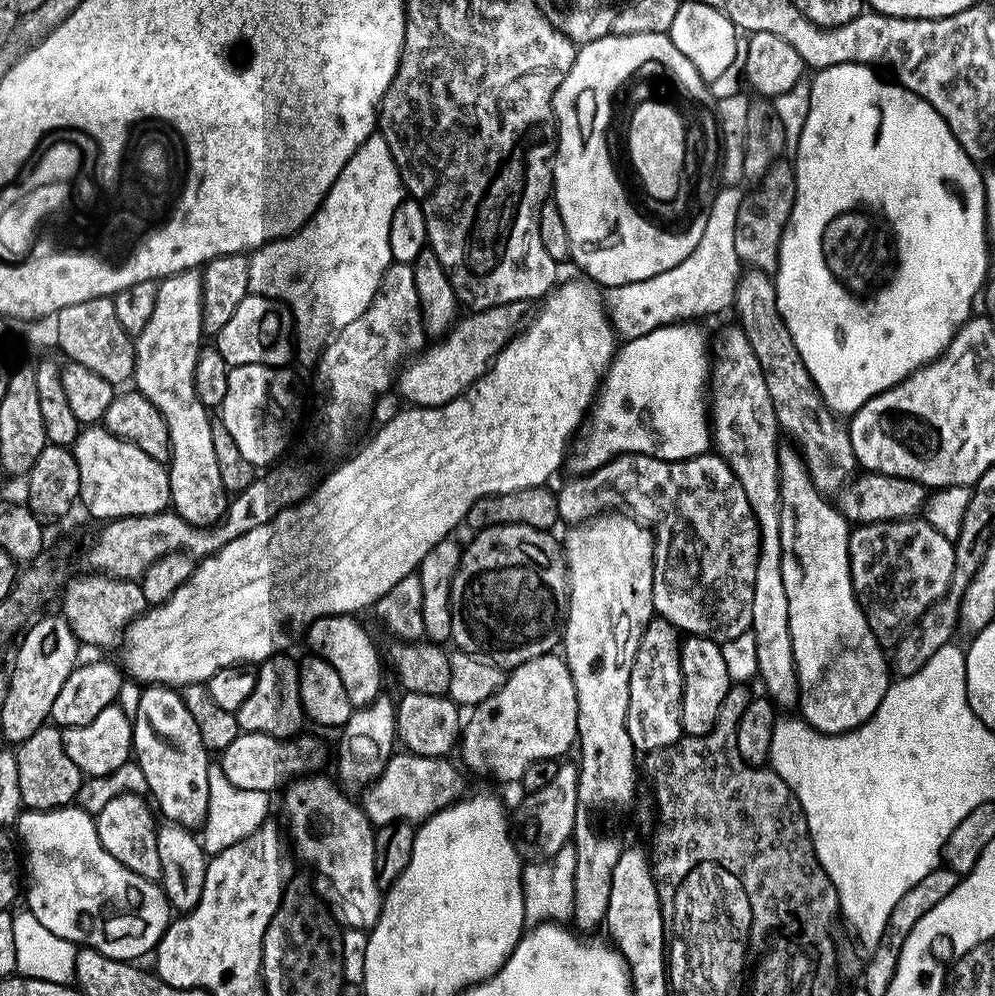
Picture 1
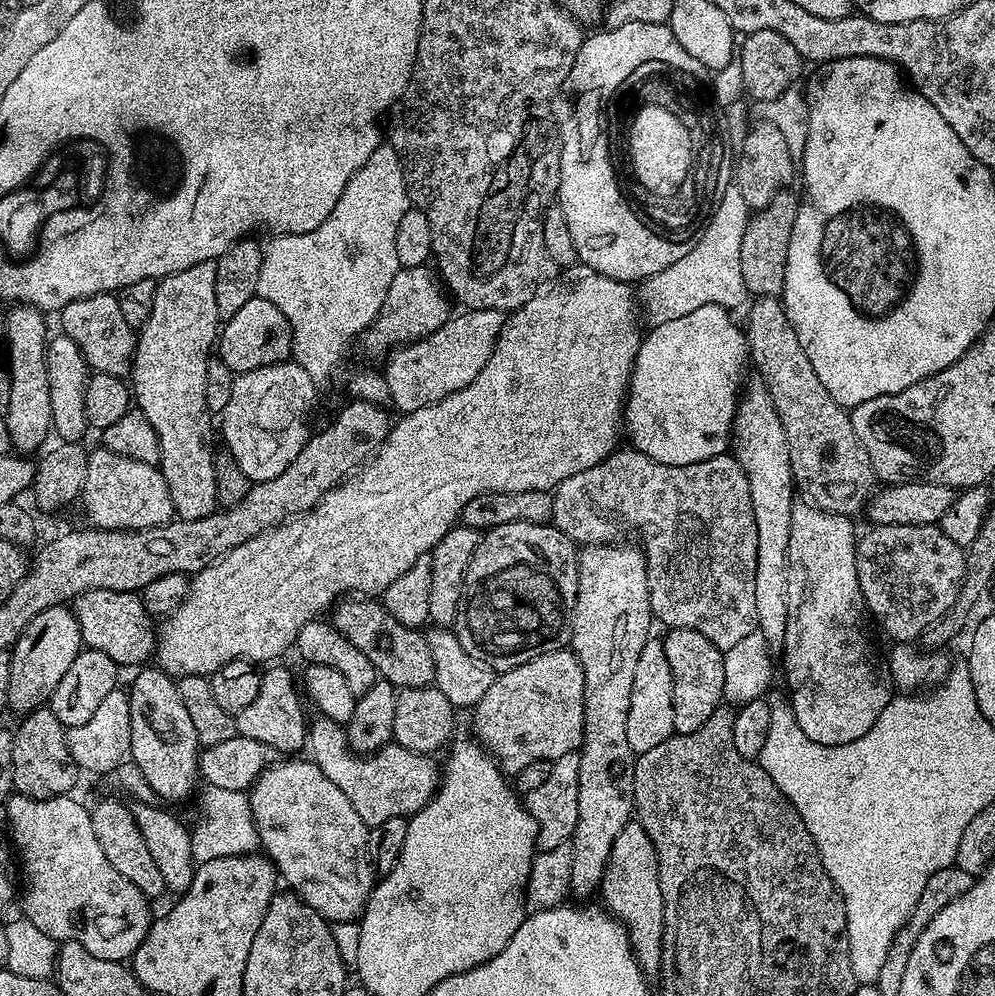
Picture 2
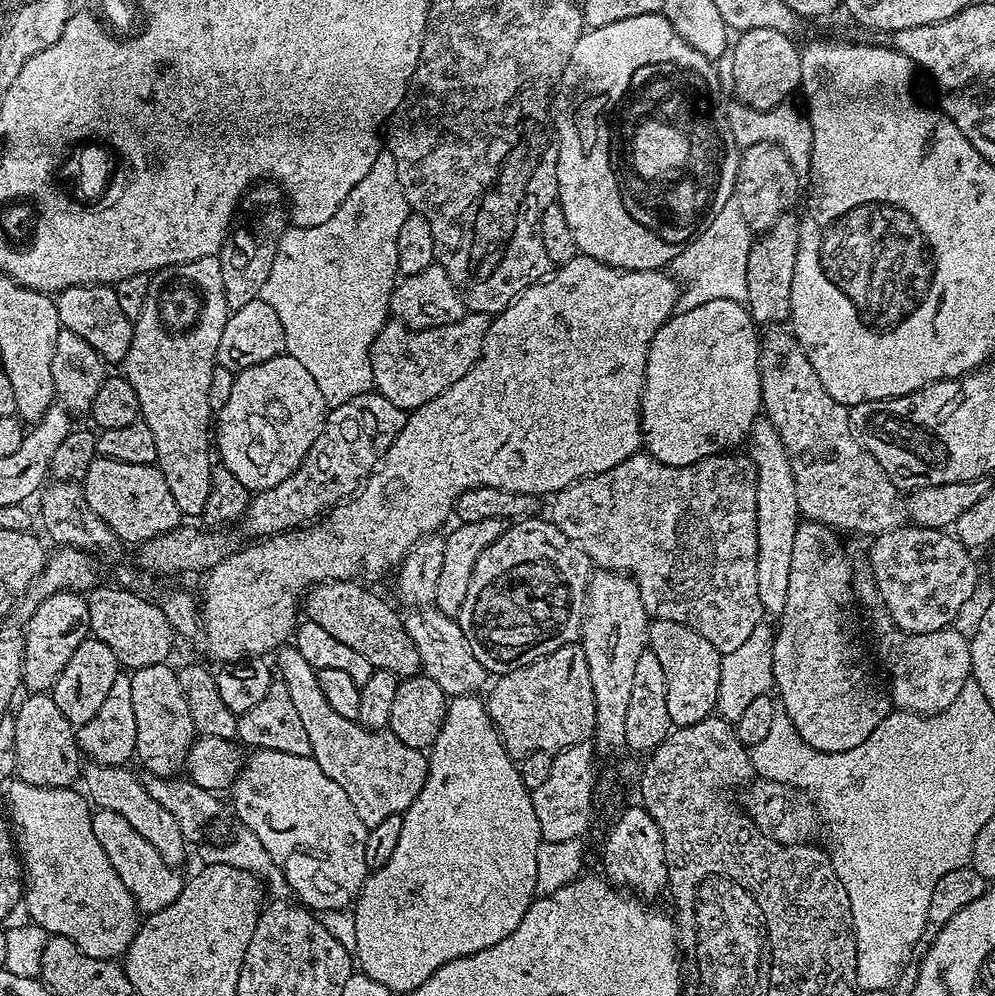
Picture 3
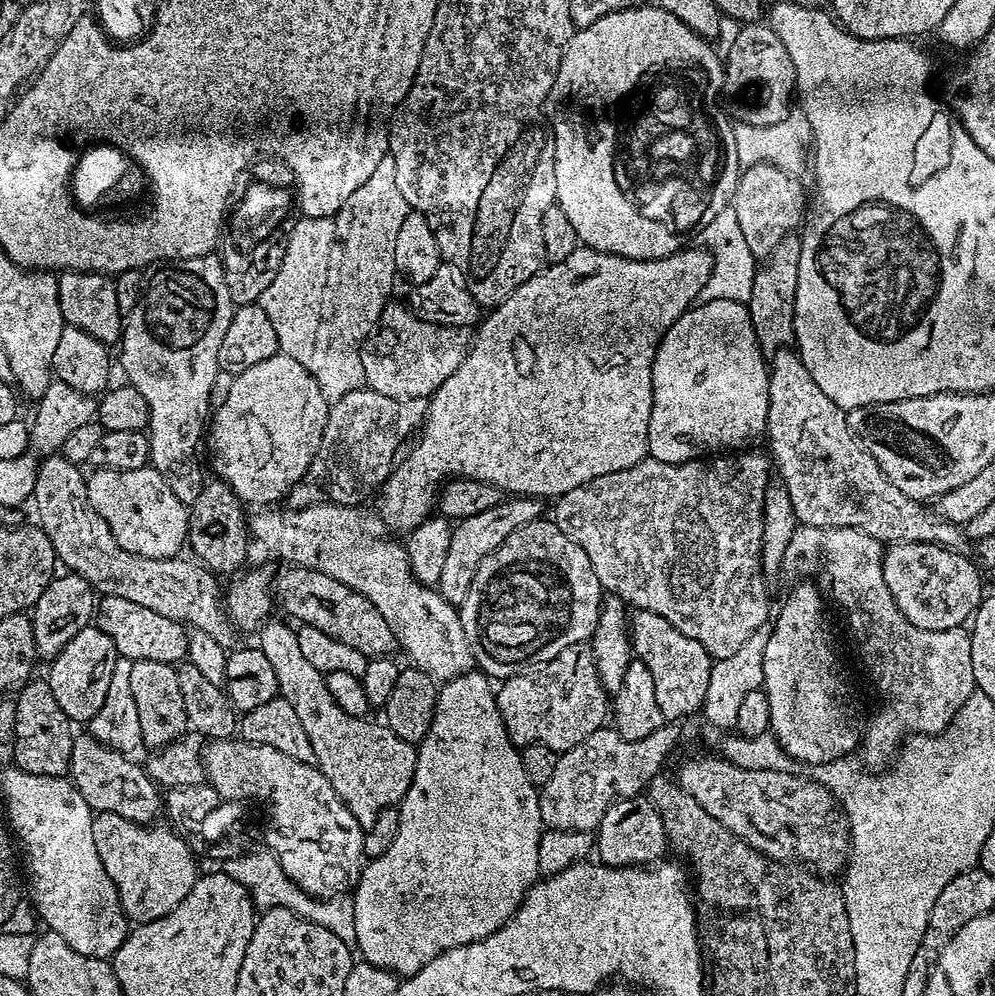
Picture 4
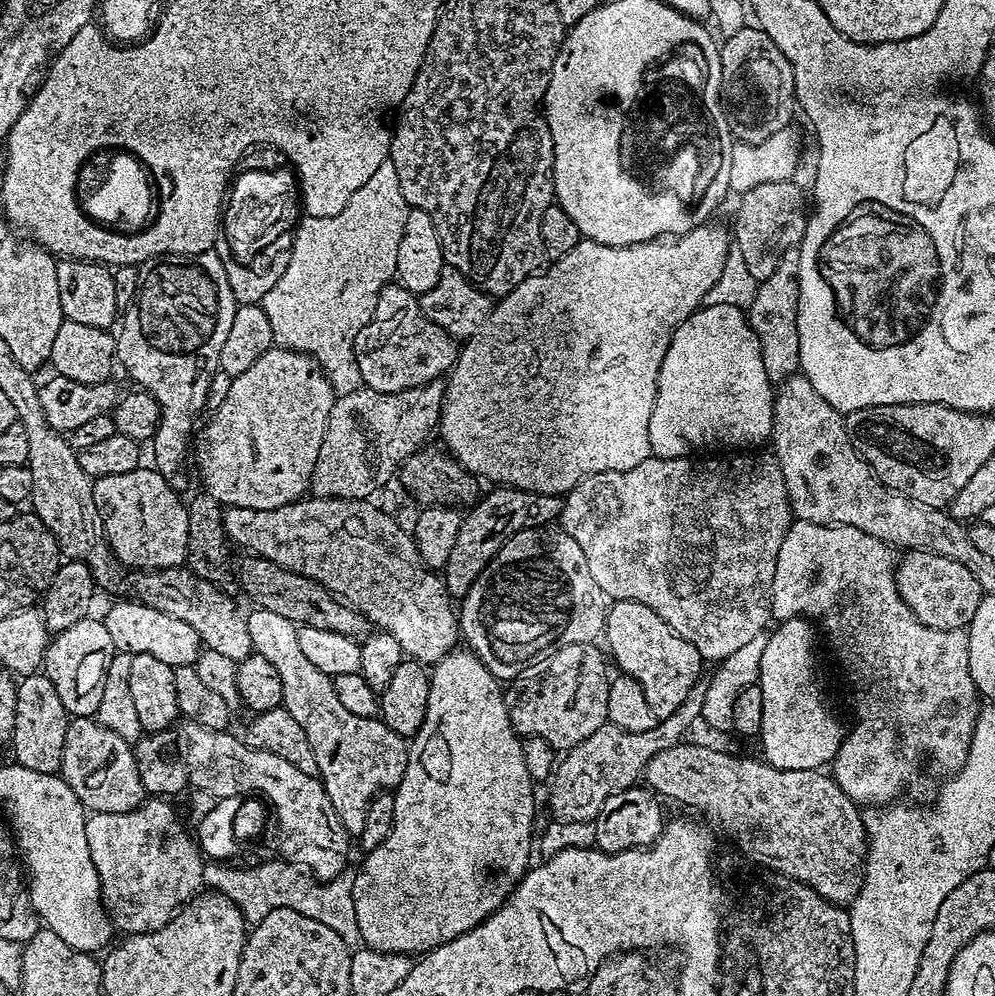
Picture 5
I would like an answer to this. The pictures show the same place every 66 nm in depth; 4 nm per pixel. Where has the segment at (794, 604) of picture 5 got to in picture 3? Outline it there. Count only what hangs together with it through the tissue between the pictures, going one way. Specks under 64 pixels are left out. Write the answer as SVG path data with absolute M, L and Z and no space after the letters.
M864 578L864 581L859 581L858 584L858 596L864 599L864 604L868 608L876 608L872 612L872 632L876 635L876 652L880 655L880 660L884 663L884 668L888 671L888 680L892 683L892 688L890 687L890 699L897 709L906 712L919 712L921 714L935 714L946 710L946 706L950 706L950 702L954 702L954 698L958 698L958 694L962 690L962 686L970 679L972 675L972 646L967 635L963 636L960 632L955 632L955 627L949 626L943 628L940 632L927 632L926 634L910 634L909 632L904 632L900 627L893 622L890 618L890 614L881 606L880 596L876 592L876 586L872 583L871 579Z

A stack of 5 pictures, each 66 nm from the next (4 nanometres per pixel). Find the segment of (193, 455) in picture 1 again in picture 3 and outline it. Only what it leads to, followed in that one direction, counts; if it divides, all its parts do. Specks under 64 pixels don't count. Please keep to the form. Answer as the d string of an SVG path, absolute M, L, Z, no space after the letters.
M219 255L161 268L151 273L146 306L142 306L142 314L133 323L128 358L122 365L122 375L134 386L141 417L154 434L154 446L158 446L155 467L160 469L162 478L168 480L170 494L174 494L174 502L178 502L178 510L184 518L203 517L206 498L210 498L210 474L214 463L213 453L212 456L208 453L210 421L214 416L208 397L210 374L218 366L216 351L229 315Z

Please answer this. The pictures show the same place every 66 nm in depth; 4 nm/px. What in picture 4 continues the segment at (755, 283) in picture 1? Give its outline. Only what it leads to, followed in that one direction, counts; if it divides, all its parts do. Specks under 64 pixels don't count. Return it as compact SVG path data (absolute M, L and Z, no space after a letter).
M781 350L770 358L768 370L768 426L766 441L772 447L771 459L774 468L780 471L779 479L790 494L797 521L803 526L815 528L853 528L870 534L870 538L887 546L890 544L937 544L949 548L952 552L967 553L970 541L965 529L958 524L946 522L935 511L921 501L910 498L886 478L886 474L874 462L874 458L853 436L848 425L848 413L840 408L826 394L822 394L818 382L810 378L810 370L800 361L796 350Z

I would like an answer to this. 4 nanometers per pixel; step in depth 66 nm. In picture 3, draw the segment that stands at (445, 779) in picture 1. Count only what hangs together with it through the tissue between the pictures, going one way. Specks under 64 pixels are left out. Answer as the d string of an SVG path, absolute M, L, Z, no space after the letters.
M284 646L275 653L274 668L279 679L284 681L286 690L290 690L290 698L294 701L294 707L298 710L298 718L302 718L302 727L306 730L306 735L310 737L310 750L312 759L322 766L322 774L326 778L334 778L342 790L346 790L346 798L350 798L350 806L354 806L358 818L367 828L378 826L382 818L390 818L390 814L402 814L418 798L422 786L428 777L428 758L419 748L406 746L406 742L399 740L390 730L373 730L364 728L362 725L350 718L342 718L330 707L330 702L322 695L322 690L318 686L316 677L317 669L311 668L298 654L295 646Z

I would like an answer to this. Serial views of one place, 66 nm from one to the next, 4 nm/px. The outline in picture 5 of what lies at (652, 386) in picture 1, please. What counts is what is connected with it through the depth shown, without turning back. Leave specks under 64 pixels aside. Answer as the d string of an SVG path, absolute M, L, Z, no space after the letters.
M703 305L674 330L662 370L658 374L658 390L654 414L650 414L650 446L653 456L678 458L692 456L695 448L708 450L748 450L769 439L774 418L774 385L762 363L758 338L748 324L745 309L736 305Z

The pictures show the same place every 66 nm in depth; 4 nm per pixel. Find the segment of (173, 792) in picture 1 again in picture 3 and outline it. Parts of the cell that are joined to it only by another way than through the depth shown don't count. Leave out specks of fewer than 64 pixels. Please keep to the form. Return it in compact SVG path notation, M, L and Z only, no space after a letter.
M165 662L137 668L131 673L130 682L134 719L138 725L135 759L144 763L145 773L167 778L175 777L181 771L192 741L198 736L194 718L190 718L190 706L186 706L186 694L182 694L182 686L176 677L177 669L170 665Z

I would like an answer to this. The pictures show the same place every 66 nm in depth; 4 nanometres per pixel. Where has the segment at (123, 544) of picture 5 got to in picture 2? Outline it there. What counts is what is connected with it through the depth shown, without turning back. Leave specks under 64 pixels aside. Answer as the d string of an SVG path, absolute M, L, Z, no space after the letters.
M103 446L97 448L97 452L92 450L88 453L82 493L82 505L95 527L121 530L158 528L173 519L168 480L157 465L131 460Z

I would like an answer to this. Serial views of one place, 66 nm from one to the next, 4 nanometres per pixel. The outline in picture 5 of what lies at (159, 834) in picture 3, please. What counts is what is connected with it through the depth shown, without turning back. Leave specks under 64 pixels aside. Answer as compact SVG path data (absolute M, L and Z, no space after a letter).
M78 716L68 721L59 775L64 777L70 790L78 794L89 813L132 812L146 799L133 745L127 744L125 740L118 738L118 734L106 730L97 720L87 716Z

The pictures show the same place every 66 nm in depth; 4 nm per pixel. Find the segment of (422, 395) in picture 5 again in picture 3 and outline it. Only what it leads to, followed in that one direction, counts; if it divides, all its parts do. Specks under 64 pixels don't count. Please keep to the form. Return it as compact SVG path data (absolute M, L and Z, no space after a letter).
M375 390L350 398L350 402L331 409L324 417L324 425L318 438L314 438L314 446L310 446L310 450L306 454L306 458L302 458L298 470L294 470L294 474L290 474L290 478L278 482L278 486L270 486L270 490L255 493L249 499L248 508L244 511L238 524L241 534L252 536L248 538L278 536L299 529L301 526L323 517L336 505L343 504L376 471L380 461L390 450L394 438L398 438L407 417L408 412L405 409L394 406L394 402L390 402Z

